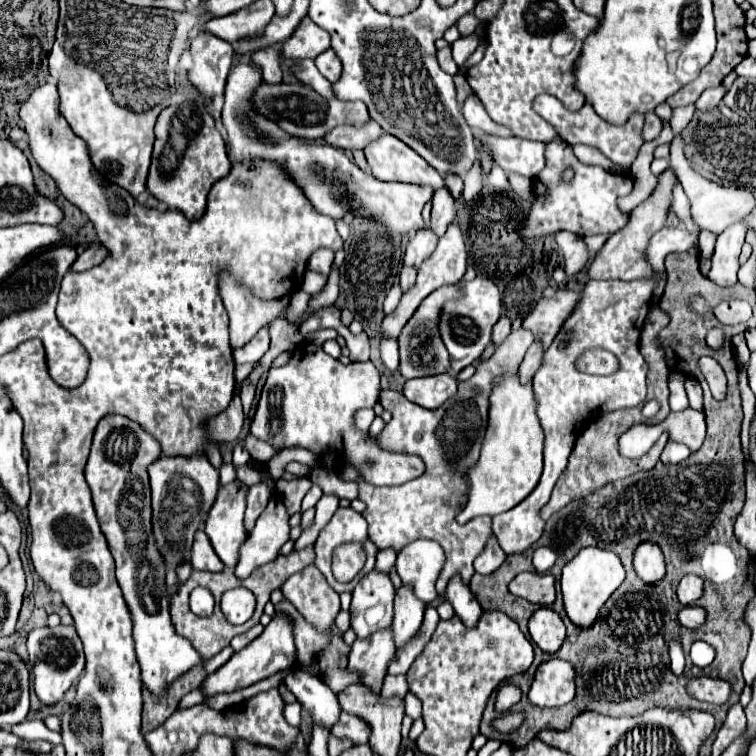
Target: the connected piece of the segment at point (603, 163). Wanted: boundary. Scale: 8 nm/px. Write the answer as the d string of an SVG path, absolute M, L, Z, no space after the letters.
M575 144L571 146L573 148L573 154L583 162L583 164L595 164L595 166L601 166L605 170L617 170L615 166L611 166L611 162L607 162L607 158L603 158L603 154L599 154L599 150L591 148L591 146L585 146L585 144Z

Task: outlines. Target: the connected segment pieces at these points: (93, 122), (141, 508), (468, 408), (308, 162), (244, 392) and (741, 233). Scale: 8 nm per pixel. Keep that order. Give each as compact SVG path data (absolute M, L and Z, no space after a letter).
M59 42L53 44L53 50L49 54L49 72L53 78L57 78L61 98L59 110L69 122L71 130L87 142L93 168L103 176L107 176L109 172L109 182L125 188L133 198L137 198L141 192L145 192L145 180L155 142L153 128L165 106L155 106L153 110L147 110L143 114L121 108L119 104L115 104L111 94L107 94L107 86L101 80L101 74L91 66L75 62L71 56L67 56Z
M109 414L97 424L91 454L85 466L85 480L93 492L97 518L117 564L117 582L131 610L141 680L155 696L165 694L173 680L191 668L203 666L207 674L213 674L233 656L231 646L227 646L219 654L203 658L187 638L175 632L171 622L169 600L165 596L165 566L151 534L151 490L147 466L159 456L161 444L149 432L125 416Z
M519 328L511 332L507 342L503 342L503 346L499 346L491 358L477 364L477 372L467 382L459 382L457 394L435 410L423 410L423 406L409 402L399 392L381 390L379 402L383 408L391 410L393 418L377 436L377 442L383 450L419 456L425 462L425 472L421 474L421 478L415 478L401 486L375 486L365 482L359 470L349 462L341 464L337 470L341 480L359 484L359 500L367 504L363 518L369 524L369 538L379 550L391 546L395 552L401 552L403 546L415 542L417 538L439 542L445 552L445 566L437 578L437 594L443 594L447 582L453 576L461 576L465 584L471 580L471 576L475 574L473 560L483 552L485 544L493 536L491 516L473 518L467 524L459 524L455 516L467 502L467 470L473 468L479 460L489 418L489 396L495 386L495 378L503 374L513 376L533 342L535 340L531 338L529 330Z
M241 62L233 66L225 84L225 104L221 118L227 130L227 152L235 162L273 162L303 190L319 214L325 214L333 220L343 220L345 216L375 220L401 236L411 236L425 226L421 210L425 202L431 200L433 190L427 190L427 186L419 188L401 182L379 182L371 174L359 170L343 150L329 144L311 144L287 134L277 122L269 120L255 108L253 96L261 82L261 70L255 64Z
M246 378L243 381L243 387L240 393L241 394L240 398L241 398L241 402L243 406L243 412L245 416L247 416L247 414L249 413L251 409L251 405L255 396L255 390L256 390L255 384L251 383L249 378Z
M737 222L717 236L709 280L713 280L719 286L733 286L737 282L737 260L741 254L741 246L745 242L745 234L747 226L743 222Z

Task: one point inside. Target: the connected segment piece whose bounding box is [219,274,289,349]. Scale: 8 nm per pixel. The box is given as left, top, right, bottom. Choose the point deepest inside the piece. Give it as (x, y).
(247, 314)

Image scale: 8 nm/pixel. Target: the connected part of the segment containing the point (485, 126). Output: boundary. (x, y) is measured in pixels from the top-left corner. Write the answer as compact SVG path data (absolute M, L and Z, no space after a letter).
M473 96L463 104L463 114L467 116L467 122L471 124L473 130L485 132L485 134L493 134L493 136L513 136L513 132L505 126L497 126L485 112L483 106L479 104L479 100Z

